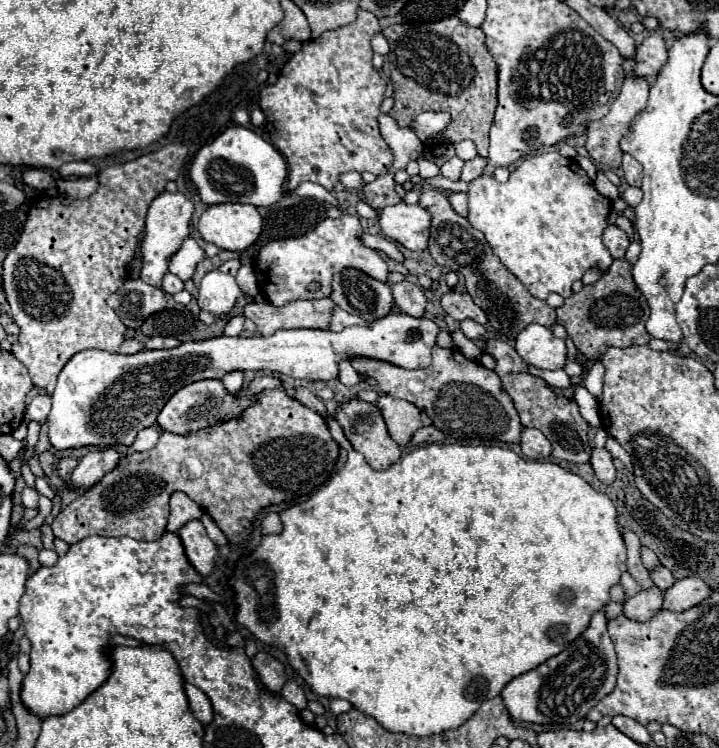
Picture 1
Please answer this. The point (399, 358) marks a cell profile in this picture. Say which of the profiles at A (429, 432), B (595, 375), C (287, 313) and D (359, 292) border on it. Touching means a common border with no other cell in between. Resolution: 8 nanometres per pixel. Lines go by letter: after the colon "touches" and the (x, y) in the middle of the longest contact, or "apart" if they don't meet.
A: apart
B: apart
C: touches (292, 328)
D: touches (381, 317)

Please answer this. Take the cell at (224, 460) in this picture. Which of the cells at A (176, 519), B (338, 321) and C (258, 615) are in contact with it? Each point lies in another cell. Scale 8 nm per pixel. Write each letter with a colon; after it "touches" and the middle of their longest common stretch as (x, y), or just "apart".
A: touches (188, 496)
B: apart
C: touches (313, 492)

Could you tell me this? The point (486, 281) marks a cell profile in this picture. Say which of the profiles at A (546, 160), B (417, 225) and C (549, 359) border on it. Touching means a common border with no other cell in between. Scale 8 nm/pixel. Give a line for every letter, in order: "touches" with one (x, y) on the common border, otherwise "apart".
A: touches (501, 260)
B: touches (431, 221)
C: touches (529, 325)

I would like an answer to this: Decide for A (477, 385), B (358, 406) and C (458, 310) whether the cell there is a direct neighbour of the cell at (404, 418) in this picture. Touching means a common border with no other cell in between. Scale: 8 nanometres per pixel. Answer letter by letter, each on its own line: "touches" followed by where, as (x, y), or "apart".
A: touches (411, 403)
B: touches (387, 426)
C: apart

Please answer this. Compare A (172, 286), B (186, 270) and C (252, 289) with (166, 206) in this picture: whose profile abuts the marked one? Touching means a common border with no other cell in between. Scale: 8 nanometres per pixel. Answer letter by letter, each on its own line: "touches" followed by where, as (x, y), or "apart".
A: touches (162, 279)
B: touches (175, 251)
C: apart

